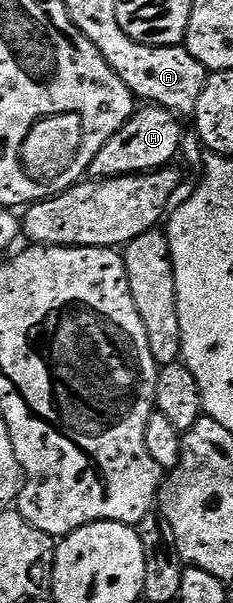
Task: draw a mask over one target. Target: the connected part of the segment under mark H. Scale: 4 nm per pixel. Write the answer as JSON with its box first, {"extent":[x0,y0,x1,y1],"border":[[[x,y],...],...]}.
{"extent":[87,104,182,179],"border":[[[144,104],[137,109],[124,127],[94,156],[94,160],[88,165],[87,177],[89,179],[102,179],[122,177],[128,174],[146,174],[149,171],[161,170],[167,167],[172,157],[179,155],[182,150],[181,119],[171,114],[161,106],[155,104]]]}

